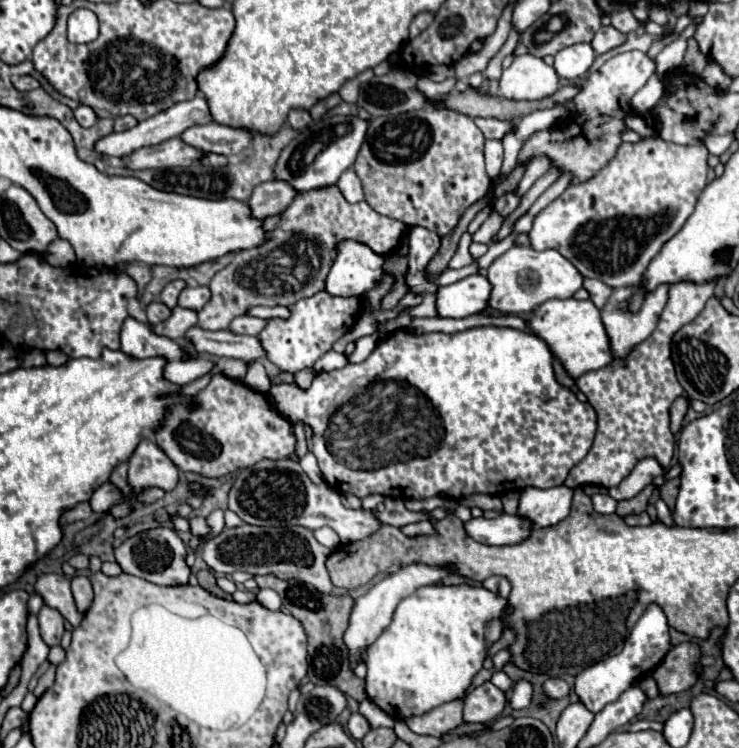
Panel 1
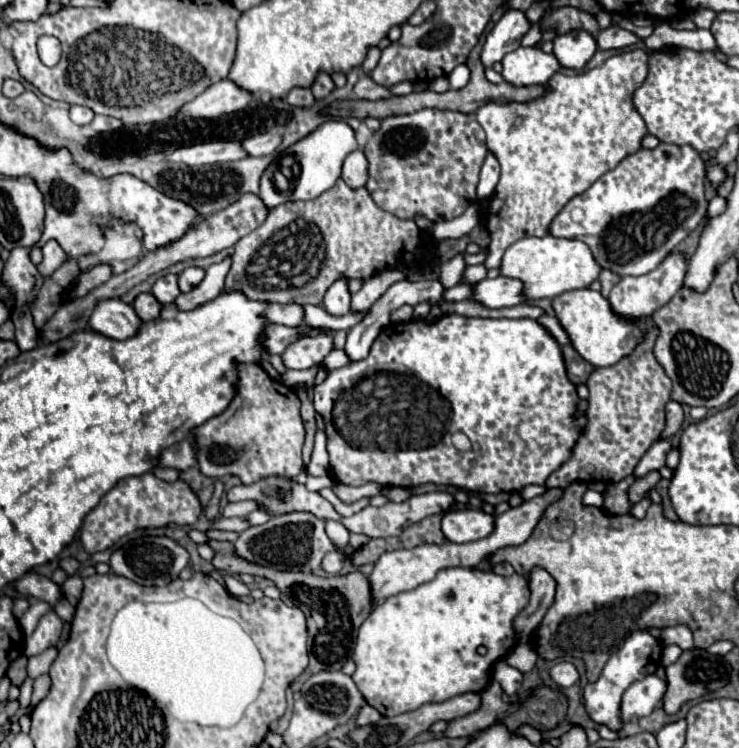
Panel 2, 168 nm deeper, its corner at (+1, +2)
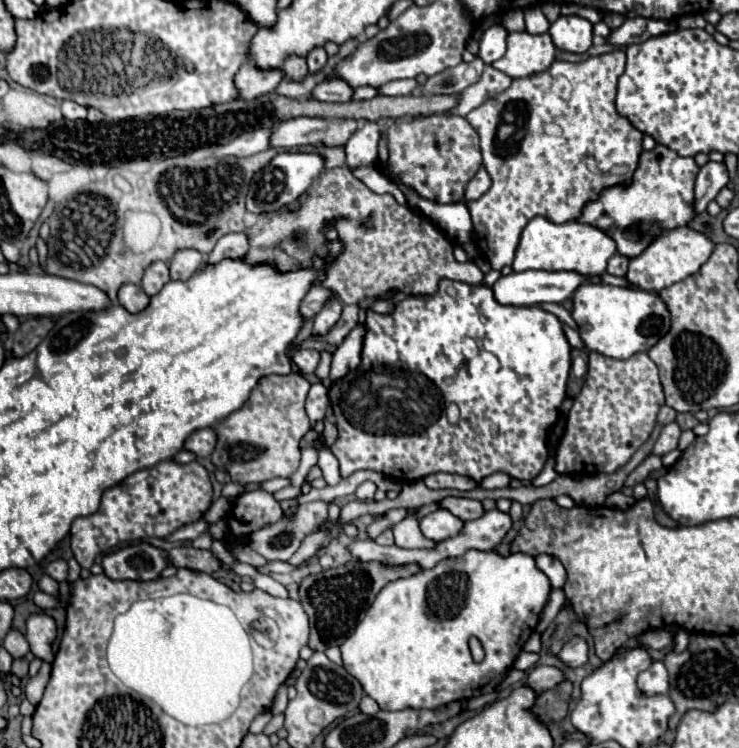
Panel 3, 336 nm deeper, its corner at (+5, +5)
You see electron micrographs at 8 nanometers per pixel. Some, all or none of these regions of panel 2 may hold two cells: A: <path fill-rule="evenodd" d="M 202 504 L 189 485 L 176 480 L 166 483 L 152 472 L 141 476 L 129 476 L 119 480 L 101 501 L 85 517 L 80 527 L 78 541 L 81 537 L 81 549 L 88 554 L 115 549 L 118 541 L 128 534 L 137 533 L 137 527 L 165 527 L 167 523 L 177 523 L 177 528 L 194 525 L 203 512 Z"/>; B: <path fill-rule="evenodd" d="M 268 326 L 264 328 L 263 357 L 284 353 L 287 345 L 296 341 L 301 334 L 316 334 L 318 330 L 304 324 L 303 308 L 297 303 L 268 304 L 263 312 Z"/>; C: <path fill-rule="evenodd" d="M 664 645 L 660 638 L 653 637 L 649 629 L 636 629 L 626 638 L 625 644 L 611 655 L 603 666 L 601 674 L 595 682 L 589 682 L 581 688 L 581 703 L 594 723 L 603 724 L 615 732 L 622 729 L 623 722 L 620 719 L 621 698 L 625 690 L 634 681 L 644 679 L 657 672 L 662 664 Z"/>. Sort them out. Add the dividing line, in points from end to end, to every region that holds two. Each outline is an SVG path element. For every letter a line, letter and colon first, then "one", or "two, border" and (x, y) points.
A: one
B: two, border (303, 324), (288, 326), (271, 323), (269, 325)
C: one

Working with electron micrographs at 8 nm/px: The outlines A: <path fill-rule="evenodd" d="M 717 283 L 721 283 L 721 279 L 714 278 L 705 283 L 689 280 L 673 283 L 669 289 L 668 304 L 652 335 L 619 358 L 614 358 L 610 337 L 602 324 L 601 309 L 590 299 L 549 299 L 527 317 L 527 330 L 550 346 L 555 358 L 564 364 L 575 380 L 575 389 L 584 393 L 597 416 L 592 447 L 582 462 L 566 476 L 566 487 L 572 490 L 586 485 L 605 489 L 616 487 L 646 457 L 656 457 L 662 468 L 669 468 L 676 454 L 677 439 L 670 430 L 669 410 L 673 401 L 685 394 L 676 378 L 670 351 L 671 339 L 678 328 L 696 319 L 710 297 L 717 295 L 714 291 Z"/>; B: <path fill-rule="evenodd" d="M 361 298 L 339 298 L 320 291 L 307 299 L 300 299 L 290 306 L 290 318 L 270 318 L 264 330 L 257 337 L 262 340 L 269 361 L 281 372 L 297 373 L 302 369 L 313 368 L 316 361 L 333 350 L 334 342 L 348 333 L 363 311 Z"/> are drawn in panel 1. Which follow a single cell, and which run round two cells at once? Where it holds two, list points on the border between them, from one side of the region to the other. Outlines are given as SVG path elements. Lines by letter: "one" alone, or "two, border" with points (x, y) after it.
A: two, border (614, 359), (595, 370), (584, 372), (575, 380)
B: one

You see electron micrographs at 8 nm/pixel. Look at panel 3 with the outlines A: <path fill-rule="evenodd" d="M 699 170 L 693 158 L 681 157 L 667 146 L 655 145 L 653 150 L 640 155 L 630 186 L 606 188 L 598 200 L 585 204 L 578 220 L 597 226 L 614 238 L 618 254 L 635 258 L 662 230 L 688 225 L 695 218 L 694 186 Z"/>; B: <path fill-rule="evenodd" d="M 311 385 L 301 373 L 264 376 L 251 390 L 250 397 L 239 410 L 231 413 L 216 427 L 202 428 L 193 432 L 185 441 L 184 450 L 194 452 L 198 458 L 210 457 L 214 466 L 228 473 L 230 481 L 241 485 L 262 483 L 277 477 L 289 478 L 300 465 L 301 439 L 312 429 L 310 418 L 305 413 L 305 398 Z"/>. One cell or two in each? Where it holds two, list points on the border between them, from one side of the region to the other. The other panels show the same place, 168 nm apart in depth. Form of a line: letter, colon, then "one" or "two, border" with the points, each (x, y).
A: one
B: two, border (216, 427), (216, 443), (210, 456)

